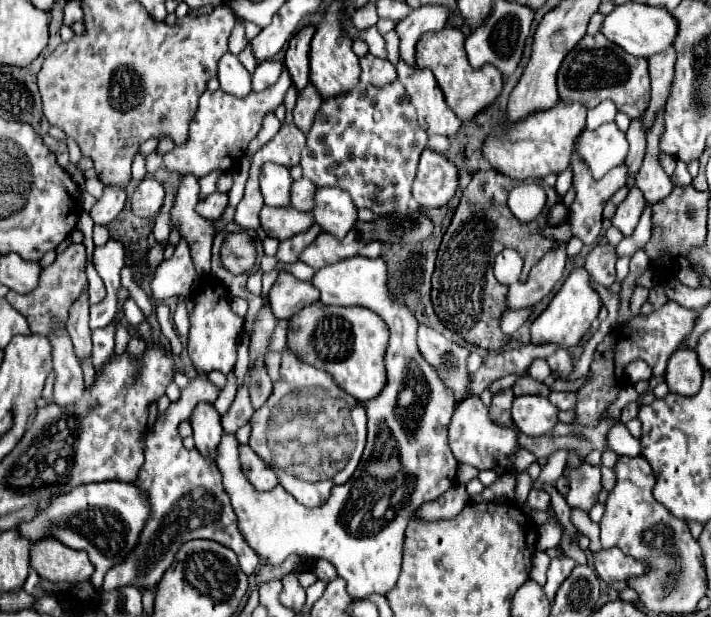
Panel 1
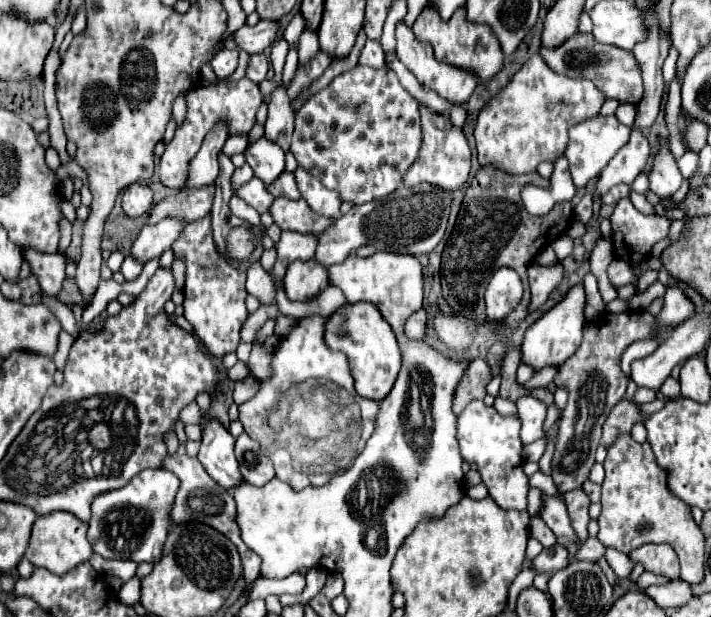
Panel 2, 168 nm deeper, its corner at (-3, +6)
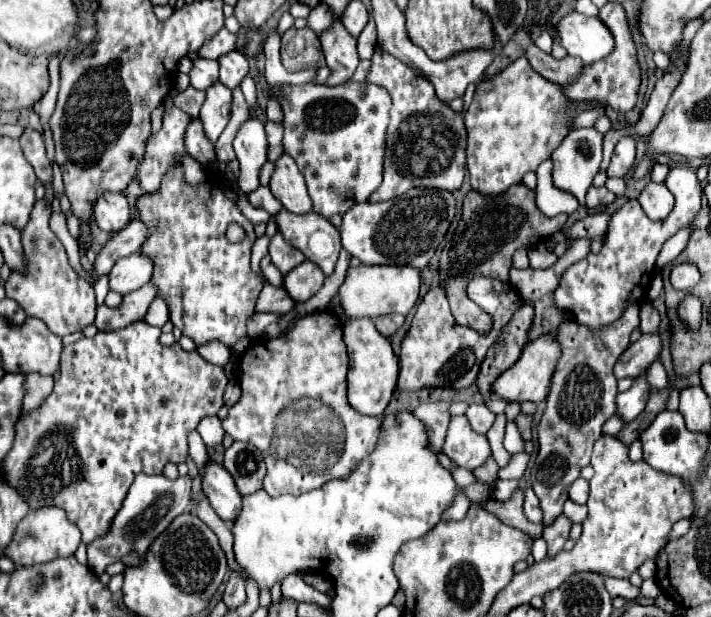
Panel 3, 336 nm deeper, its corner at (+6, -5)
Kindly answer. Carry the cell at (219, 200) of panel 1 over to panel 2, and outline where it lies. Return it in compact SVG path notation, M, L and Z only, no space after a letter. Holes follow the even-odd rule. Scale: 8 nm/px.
M204 187L204 189L196 189L196 191L180 191L176 195L164 199L162 203L158 203L148 217L148 223L150 225L158 223L166 215L186 219L186 221L202 219L202 217L210 215L212 201L214 201L214 187Z

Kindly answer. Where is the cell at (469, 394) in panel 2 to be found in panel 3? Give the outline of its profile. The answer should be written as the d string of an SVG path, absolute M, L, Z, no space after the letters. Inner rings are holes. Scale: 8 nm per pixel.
M435 402L435 404L421 404L413 414L425 422L427 434L429 434L429 444L433 452L441 450L449 426L449 414L447 414L449 402Z

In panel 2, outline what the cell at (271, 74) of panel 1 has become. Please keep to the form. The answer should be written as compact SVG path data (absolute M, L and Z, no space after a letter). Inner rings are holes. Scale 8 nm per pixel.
M258 53L258 55L252 55L250 59L250 65L248 65L248 71L246 71L246 77L254 83L260 83L264 81L268 75L268 59L264 53Z

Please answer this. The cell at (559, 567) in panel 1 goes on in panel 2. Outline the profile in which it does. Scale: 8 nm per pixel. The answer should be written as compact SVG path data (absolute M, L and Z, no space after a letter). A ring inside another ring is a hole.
M546 497L546 507L542 511L542 521L552 529L556 535L556 543L564 545L568 551L568 563L576 561L576 553L582 547L582 539L574 533L574 527L570 525L570 517L566 513L566 505L560 499Z

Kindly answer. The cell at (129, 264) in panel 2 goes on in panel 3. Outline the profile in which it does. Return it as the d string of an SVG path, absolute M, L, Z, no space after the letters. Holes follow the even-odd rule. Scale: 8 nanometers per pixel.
M101 276L101 278L99 278L99 282L96 282L93 287L94 291L95 291L96 302L97 302L98 306L104 304L105 296L109 292L108 282L109 282L109 280L108 280L107 276Z

